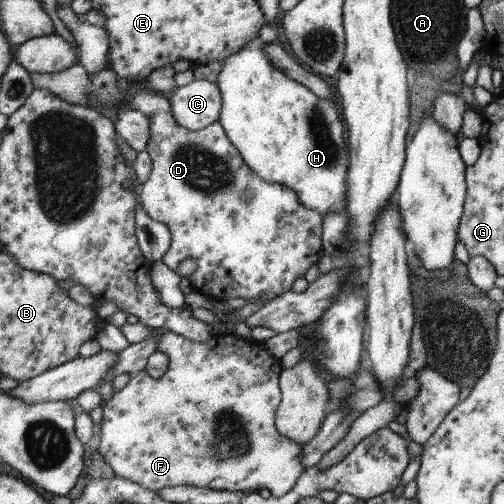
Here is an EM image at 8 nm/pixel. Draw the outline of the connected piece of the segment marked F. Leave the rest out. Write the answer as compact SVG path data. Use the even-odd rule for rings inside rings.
M164 332L160 338L156 340L157 349L159 351L164 352L168 355L168 360L170 360L168 364L168 370L164 373L162 378L154 379L152 378L145 370L140 371L136 376L130 378L130 381L122 388L120 391L115 392L112 396L111 400L108 402L103 401L101 407L103 410L103 417L102 417L102 424L100 424L100 446L98 446L99 453L102 455L102 458L106 460L106 462L110 465L110 468L114 470L116 475L120 478L130 480L130 482L135 482L138 486L142 486L146 490L151 491L160 491L162 488L166 487L174 487L174 486L183 486L183 485L194 485L195 487L200 488L209 488L213 491L218 492L246 492L248 493L259 493L260 490L266 488L270 490L272 497L281 497L287 495L296 484L299 483L299 478L306 472L306 468L302 466L302 462L300 462L300 454L304 452L304 444L298 444L298 442L294 442L294 440L290 440L290 438L284 438L282 434L280 434L279 429L276 428L276 411L278 411L278 406L280 406L280 390L278 390L278 376L280 376L280 366L278 366L278 362L274 360L276 356L272 356L270 352L268 352L268 348L266 348L266 344L264 343L264 348L258 348L256 344L262 344L263 342L257 341L254 339L254 352L252 350L246 350L246 354L244 354L244 348L246 348L246 344L244 344L244 338L238 338L237 334L228 334L225 335L224 333L221 334L213 334L210 340L206 340L206 342L196 342L195 340L188 340L187 337L180 336L175 332Z

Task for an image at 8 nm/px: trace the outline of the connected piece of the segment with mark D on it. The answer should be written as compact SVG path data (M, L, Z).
M124 84L126 90L120 92L120 104L148 114L150 120L151 140L145 150L151 156L152 172L148 182L140 185L140 202L152 220L166 224L170 230L171 244L162 262L178 272L185 258L196 260L198 268L188 280L198 294L212 300L242 298L265 305L292 290L294 280L302 278L312 262L318 260L322 248L322 214L302 206L294 190L256 176L219 121L202 130L188 130L176 122L169 96L152 91L148 84Z

